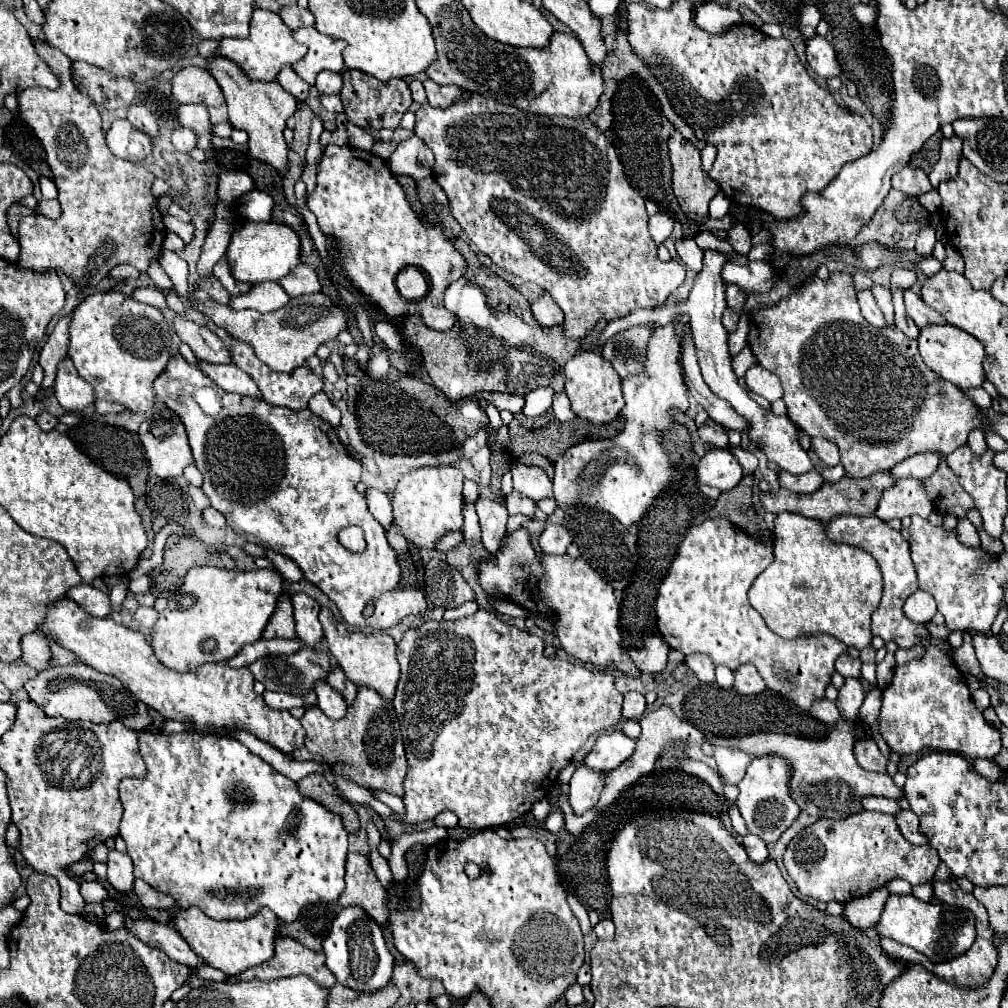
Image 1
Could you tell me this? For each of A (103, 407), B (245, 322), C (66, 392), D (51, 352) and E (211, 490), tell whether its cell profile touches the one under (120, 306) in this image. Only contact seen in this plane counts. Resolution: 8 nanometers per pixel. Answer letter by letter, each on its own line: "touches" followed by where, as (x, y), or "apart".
A: touches (112, 401)
B: apart
C: touches (81, 376)
D: touches (68, 334)
E: touches (158, 377)

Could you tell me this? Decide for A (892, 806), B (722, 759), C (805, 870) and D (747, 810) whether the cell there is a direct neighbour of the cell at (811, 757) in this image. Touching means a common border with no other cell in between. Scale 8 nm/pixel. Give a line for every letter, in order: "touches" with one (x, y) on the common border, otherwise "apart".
A: touches (877, 795)
B: touches (738, 748)
C: touches (841, 818)
D: touches (790, 777)

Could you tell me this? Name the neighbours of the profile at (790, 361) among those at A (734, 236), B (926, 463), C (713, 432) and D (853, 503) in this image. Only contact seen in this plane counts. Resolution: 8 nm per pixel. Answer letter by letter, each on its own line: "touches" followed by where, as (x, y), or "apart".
A: apart
B: touches (913, 455)
C: apart
D: touches (867, 476)

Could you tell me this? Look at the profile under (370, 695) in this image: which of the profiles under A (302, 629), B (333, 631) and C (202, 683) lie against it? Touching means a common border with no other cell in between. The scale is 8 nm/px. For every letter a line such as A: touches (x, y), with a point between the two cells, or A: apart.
A: apart
B: touches (376, 692)
C: touches (304, 731)

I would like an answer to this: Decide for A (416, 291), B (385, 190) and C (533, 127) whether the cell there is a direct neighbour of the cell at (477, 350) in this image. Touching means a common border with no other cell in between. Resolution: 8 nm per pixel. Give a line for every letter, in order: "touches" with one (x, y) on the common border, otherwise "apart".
A: apart
B: touches (427, 325)
C: touches (568, 337)

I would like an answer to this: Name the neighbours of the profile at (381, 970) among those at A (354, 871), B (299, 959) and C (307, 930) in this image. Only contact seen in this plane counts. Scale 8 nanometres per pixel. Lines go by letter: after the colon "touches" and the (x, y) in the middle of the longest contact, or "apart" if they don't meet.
A: touches (364, 912)
B: touches (329, 968)
C: touches (329, 930)

